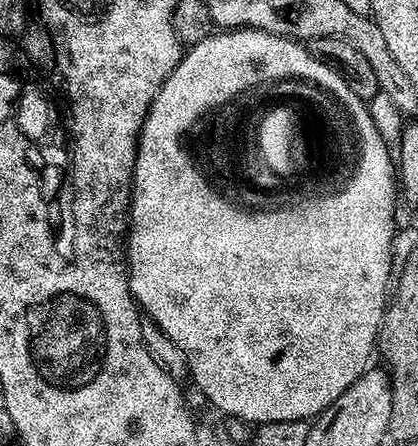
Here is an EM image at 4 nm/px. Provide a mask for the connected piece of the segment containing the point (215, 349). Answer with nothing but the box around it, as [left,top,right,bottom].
[127,29,399,425]

